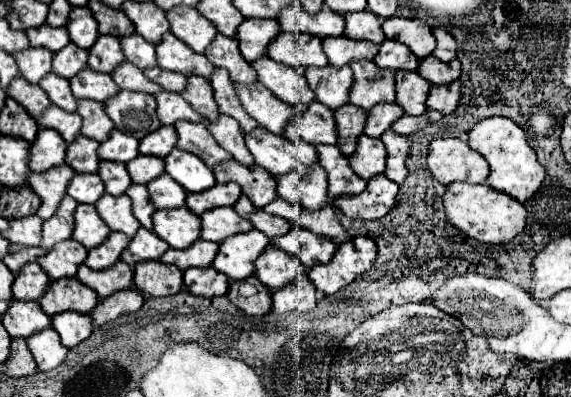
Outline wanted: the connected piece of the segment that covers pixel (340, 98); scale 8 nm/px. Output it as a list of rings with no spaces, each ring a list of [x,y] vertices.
[[[311,66],[305,70],[305,78],[315,94],[315,100],[331,110],[337,110],[349,102],[349,90],[353,84],[353,72],[349,66]]]

